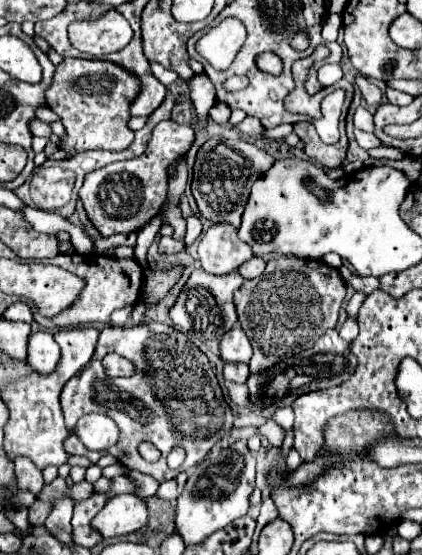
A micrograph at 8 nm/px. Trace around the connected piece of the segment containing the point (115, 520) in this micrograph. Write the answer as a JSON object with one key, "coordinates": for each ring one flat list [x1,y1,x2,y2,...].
{"coordinates":[[133,494,111,498,105,508,93,518,93,528,103,538,127,536,147,524,147,506]]}

